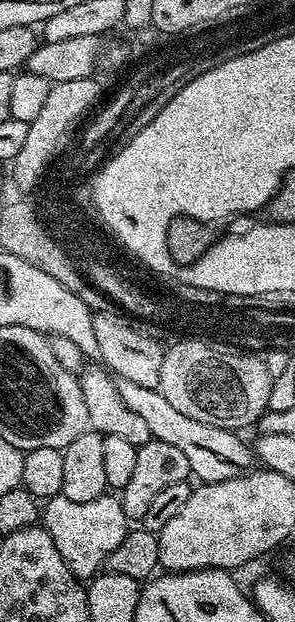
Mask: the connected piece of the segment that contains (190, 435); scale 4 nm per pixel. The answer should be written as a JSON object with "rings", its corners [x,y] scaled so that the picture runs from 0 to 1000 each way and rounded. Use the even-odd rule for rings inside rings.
{"rings":[[[403,609],[400,625],[407,640],[420,640],[434,651],[434,659],[454,661],[498,682],[519,706],[600,717],[624,728],[661,773],[692,778],[759,775],[773,768],[820,764],[858,748],[847,744],[864,744],[868,735],[851,715],[834,715],[807,703],[817,699],[803,693],[746,685],[705,685],[692,678],[664,678],[664,672],[637,672],[637,666],[610,666],[610,659],[593,659],[569,648],[569,640],[556,640],[556,633],[532,624],[471,621],[461,614]]]}

